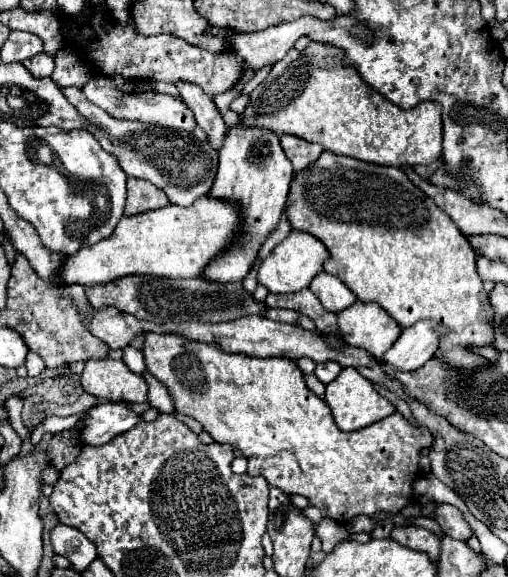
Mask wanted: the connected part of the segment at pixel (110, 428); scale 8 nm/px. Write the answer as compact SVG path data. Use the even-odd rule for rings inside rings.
M101 404L93 406L79 426L79 444L81 446L101 446L113 440L115 436L131 430L139 422L139 414L129 410L125 404Z

